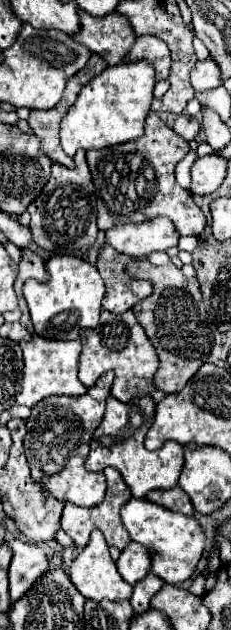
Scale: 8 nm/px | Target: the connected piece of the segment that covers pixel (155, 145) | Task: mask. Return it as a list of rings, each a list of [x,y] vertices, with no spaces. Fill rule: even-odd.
[[[148,113],[144,135],[106,149],[86,151],[86,161],[92,171],[96,187],[96,211],[98,229],[106,231],[118,223],[142,223],[154,217],[168,217],[180,235],[200,235],[206,227],[206,217],[194,203],[192,193],[176,183],[174,167],[190,151],[188,143],[182,141],[158,113]],[[140,165],[154,169],[154,181],[140,181]]]

